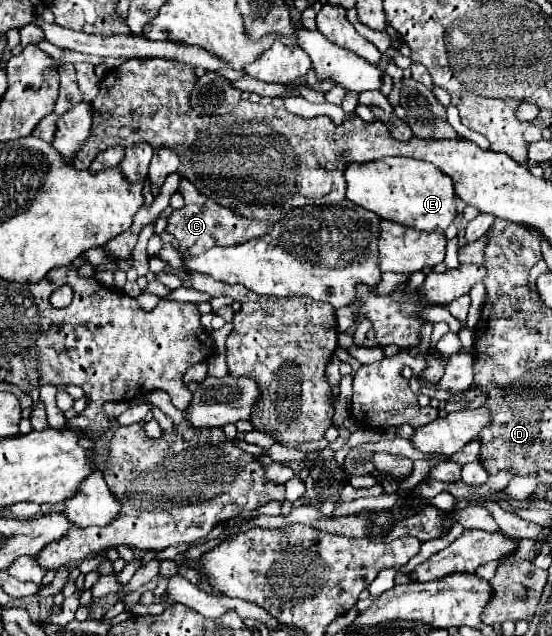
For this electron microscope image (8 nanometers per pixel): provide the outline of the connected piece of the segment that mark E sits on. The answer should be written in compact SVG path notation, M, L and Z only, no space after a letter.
M382 158L362 166L346 168L348 194L346 198L364 210L376 212L382 220L416 228L422 232L446 230L456 218L456 192L446 174L436 166L412 158Z

